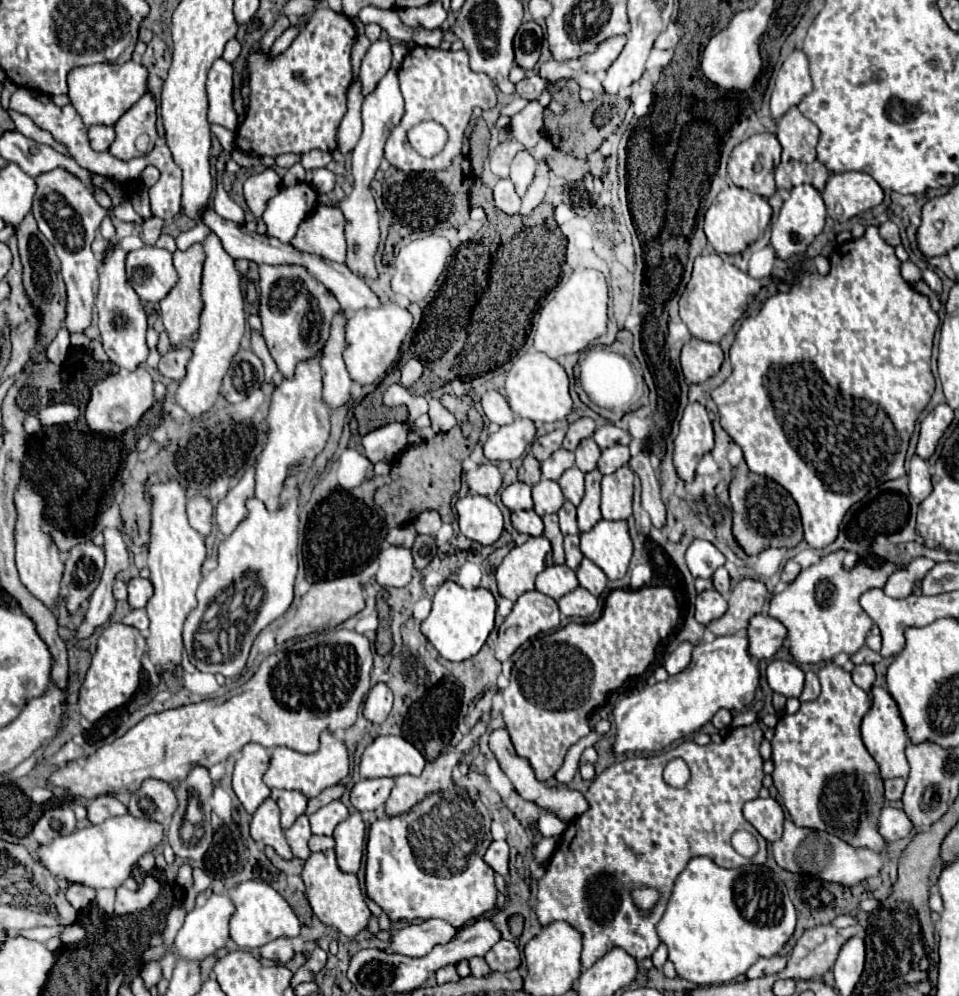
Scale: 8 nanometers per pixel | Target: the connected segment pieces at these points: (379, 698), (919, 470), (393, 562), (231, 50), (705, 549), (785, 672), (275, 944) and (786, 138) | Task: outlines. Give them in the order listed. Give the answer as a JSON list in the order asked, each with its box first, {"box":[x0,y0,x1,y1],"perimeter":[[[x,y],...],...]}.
[{"box":[363,683,393,723],"perimeter":[[[377,683],[367,699],[365,699],[365,707],[363,707],[363,715],[371,721],[371,723],[383,723],[387,719],[387,715],[391,713],[391,703],[393,703],[393,693],[385,683]]]},{"box":[907,455,931,501],"perimeter":[[[913,455],[907,477],[909,477],[909,491],[911,491],[911,495],[917,501],[923,501],[931,493],[931,471],[929,471],[929,463],[925,459],[919,459],[917,455]]]},{"box":[375,545,415,587],"perimeter":[[[389,545],[380,550],[378,556],[379,571],[375,575],[377,583],[383,587],[405,587],[415,571],[411,549]]]},{"box":[223,39,241,63],"perimeter":[[[231,39],[231,41],[227,43],[227,47],[225,47],[223,59],[229,61],[229,63],[233,63],[233,61],[239,57],[239,53],[241,53],[241,43],[239,43],[237,39]]]},{"box":[685,539,725,579],"perimeter":[[[695,539],[689,545],[685,559],[687,559],[687,567],[691,575],[701,577],[701,579],[711,579],[715,569],[725,565],[723,553],[713,543],[703,541],[703,539]]]},{"box":[767,659,805,697],"perimeter":[[[775,659],[767,667],[767,681],[773,691],[785,697],[799,697],[803,691],[805,673],[795,663]]]},{"box":[259,939,295,963],"perimeter":[[[275,939],[275,941],[267,943],[267,945],[263,945],[259,949],[259,953],[261,953],[261,957],[277,961],[277,963],[287,963],[287,961],[291,961],[295,957],[291,939]]]},{"box":[777,107,819,163],"perimeter":[[[791,107],[777,121],[777,139],[783,147],[783,161],[797,159],[803,163],[815,161],[815,145],[819,139],[819,129],[799,113],[797,107]]]}]

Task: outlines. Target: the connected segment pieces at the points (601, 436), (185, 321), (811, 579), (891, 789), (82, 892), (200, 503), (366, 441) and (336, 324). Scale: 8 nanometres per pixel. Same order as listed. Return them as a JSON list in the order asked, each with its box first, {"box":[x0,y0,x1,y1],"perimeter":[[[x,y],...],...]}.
[{"box":[593,423,631,449],"perimeter":[[[611,423],[599,427],[599,429],[595,431],[595,437],[593,437],[593,439],[597,441],[597,445],[599,445],[601,449],[607,449],[607,447],[611,447],[611,445],[615,445],[615,443],[629,445],[629,441],[631,441],[631,437],[629,437],[629,433],[627,433],[625,429],[619,429],[619,427],[611,425]]]},{"box":[161,243,205,347],"perimeter":[[[193,243],[187,251],[175,251],[173,253],[173,265],[179,273],[179,279],[177,279],[175,287],[167,293],[167,297],[161,301],[161,315],[163,315],[163,323],[165,323],[165,329],[169,333],[171,343],[181,345],[181,347],[187,345],[189,337],[199,327],[199,315],[203,311],[203,299],[201,299],[203,261],[205,261],[205,253],[203,253],[201,243]]]},{"box":[769,549,902,663],"perimeter":[[[837,549],[825,557],[817,565],[801,569],[797,579],[787,585],[787,589],[769,599],[769,615],[779,619],[789,631],[789,649],[797,663],[821,663],[829,661],[839,653],[857,653],[865,645],[865,637],[873,627],[871,617],[861,609],[859,597],[869,589],[883,589],[889,575],[902,569],[893,563],[883,563],[879,567],[871,567],[861,559],[853,565],[853,569],[843,567],[845,549]]]},{"box":[885,779,905,801],"perimeter":[[[887,779],[885,781],[885,799],[887,801],[901,799],[903,787],[905,787],[905,779]]]},{"box":[63,883,95,909],"perimeter":[[[69,883],[63,893],[67,895],[67,901],[75,909],[85,909],[95,897],[95,891],[91,887],[87,887],[87,885],[81,885],[81,883]]]},{"box":[187,495,213,537],"perimeter":[[[193,495],[187,501],[187,517],[191,527],[207,537],[213,527],[213,503],[203,495]]]},{"box":[363,423,407,461],"perimeter":[[[387,423],[387,427],[363,435],[363,449],[369,461],[397,459],[407,449],[407,425]]]},{"box":[321,311,351,411],"perimeter":[[[339,311],[333,317],[331,323],[331,337],[323,347],[321,355],[321,367],[323,367],[323,401],[329,407],[329,411],[335,411],[349,401],[351,391],[351,377],[343,363],[343,351],[345,351],[345,323],[347,317],[343,311]]]}]

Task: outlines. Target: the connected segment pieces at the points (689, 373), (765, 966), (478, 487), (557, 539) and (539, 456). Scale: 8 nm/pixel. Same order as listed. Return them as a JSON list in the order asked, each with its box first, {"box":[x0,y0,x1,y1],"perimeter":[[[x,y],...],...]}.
[{"box":[681,339,723,383],"perimeter":[[[691,339],[681,351],[681,369],[687,383],[703,383],[713,377],[723,363],[723,351],[717,343]]]},{"box":[745,957,787,979],"perimeter":[[[771,957],[771,959],[759,959],[755,965],[751,965],[745,973],[745,979],[759,979],[763,975],[773,975],[773,973],[779,973],[785,969],[785,963],[787,959],[785,957]]]},{"box":[465,463,501,497],"perimeter":[[[485,463],[475,471],[469,471],[465,477],[467,477],[469,489],[485,497],[493,497],[501,487],[501,473],[493,463]]]},{"box":[543,515,565,565],"perimeter":[[[545,515],[543,517],[543,523],[545,523],[545,531],[543,535],[551,541],[551,547],[553,547],[553,559],[557,565],[565,563],[565,555],[563,555],[563,533],[559,529],[559,521],[557,521],[557,515]]]},{"box":[531,429,565,461],"perimeter":[[[555,429],[543,437],[537,437],[533,441],[533,447],[531,447],[531,453],[537,461],[545,461],[549,459],[557,449],[561,449],[561,443],[563,443],[563,437],[565,437],[565,431],[563,429]]]}]

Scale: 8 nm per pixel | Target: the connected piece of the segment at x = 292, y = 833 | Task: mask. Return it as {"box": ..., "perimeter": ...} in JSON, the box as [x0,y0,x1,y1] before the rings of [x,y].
{"box":[285,815,311,859],"perimeter":[[[301,815],[287,831],[285,831],[285,837],[287,837],[287,843],[291,845],[291,851],[295,857],[299,859],[307,859],[311,855],[309,847],[307,847],[307,841],[311,837],[311,829],[309,829],[309,817],[307,815]]]}

